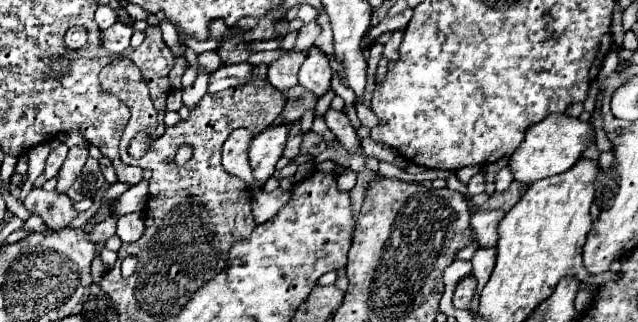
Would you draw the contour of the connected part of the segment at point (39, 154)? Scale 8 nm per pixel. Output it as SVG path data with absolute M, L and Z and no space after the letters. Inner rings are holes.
M47 142L37 144L37 146L33 146L33 148L27 152L28 178L21 188L21 198L19 198L19 200L24 200L25 196L32 190L37 176L39 176L39 174L43 172L43 168L45 168L45 160L47 160L49 152L51 152L51 150L49 150L49 144L47 144Z

